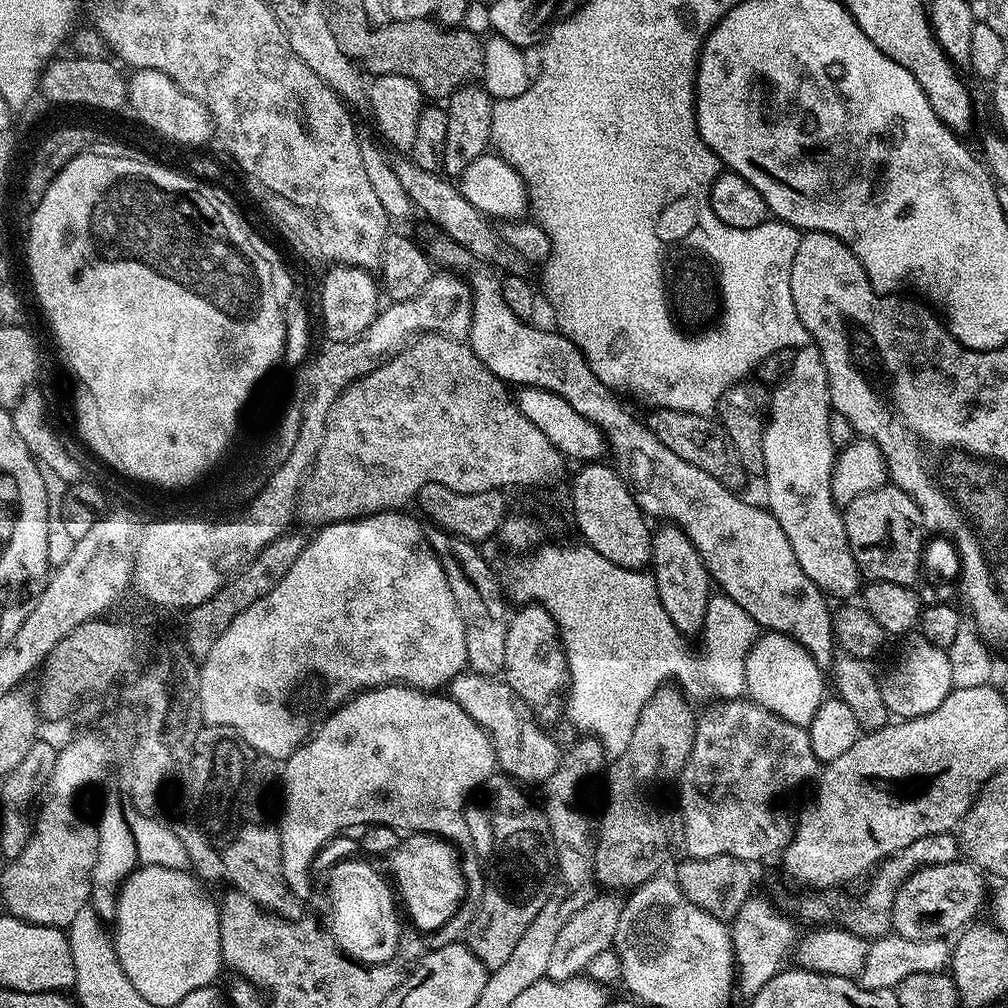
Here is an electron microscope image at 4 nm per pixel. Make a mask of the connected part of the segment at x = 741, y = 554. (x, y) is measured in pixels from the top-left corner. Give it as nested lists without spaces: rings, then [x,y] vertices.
[[[476,266],[472,276],[470,275],[472,325],[466,340],[473,354],[500,380],[512,386],[545,388],[548,392],[566,398],[566,402],[570,402],[570,406],[574,406],[574,410],[578,410],[582,418],[594,422],[594,426],[598,426],[603,432],[610,452],[616,455],[615,463],[622,469],[645,515],[676,523],[686,533],[700,551],[711,579],[715,583],[716,580],[720,583],[719,591],[734,602],[738,602],[738,606],[742,606],[746,614],[750,614],[750,618],[754,618],[761,629],[783,632],[784,635],[797,640],[814,658],[814,662],[821,666],[831,665],[838,645],[836,637],[832,634],[834,612],[831,607],[828,609],[829,597],[821,592],[813,580],[806,578],[806,570],[798,566],[798,558],[794,558],[794,550],[771,511],[764,506],[759,508],[756,504],[747,504],[740,494],[723,485],[718,479],[706,474],[698,466],[691,465],[685,459],[678,458],[674,450],[666,450],[664,441],[659,440],[650,431],[647,423],[643,419],[635,420],[620,405],[621,397],[613,389],[605,386],[598,378],[598,374],[594,374],[594,370],[590,370],[584,352],[570,337],[559,330],[543,332],[540,328],[531,328],[533,325],[529,321],[520,320],[510,311],[510,306],[506,306],[502,298],[500,281],[501,277],[488,266]]]

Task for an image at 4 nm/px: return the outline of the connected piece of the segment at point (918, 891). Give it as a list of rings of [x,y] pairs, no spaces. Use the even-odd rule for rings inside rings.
[[[967,862],[929,864],[927,868],[917,868],[894,898],[892,928],[901,936],[915,938],[935,937],[941,931],[939,928],[953,933],[963,929],[977,919],[976,911],[984,900],[983,878],[981,869]]]

